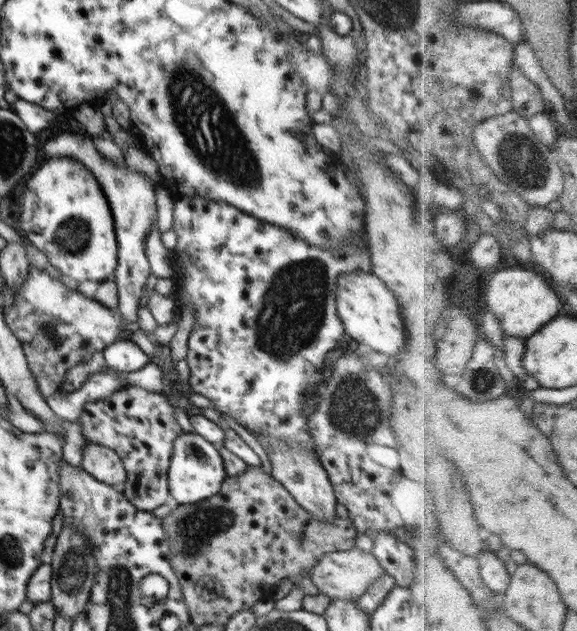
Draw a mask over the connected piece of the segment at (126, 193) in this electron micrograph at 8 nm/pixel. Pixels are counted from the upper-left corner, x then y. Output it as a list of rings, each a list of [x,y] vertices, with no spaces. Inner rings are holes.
[[[84,131],[73,132],[71,138],[51,138],[45,144],[47,158],[53,156],[67,157],[83,163],[93,176],[99,181],[103,192],[109,201],[113,213],[116,239],[118,244],[118,264],[114,271],[113,280],[118,290],[118,307],[127,324],[136,327],[137,311],[143,305],[151,286],[151,268],[145,254],[145,239],[149,231],[155,226],[157,207],[155,198],[155,182],[126,164],[114,164],[107,160],[96,148],[92,136]]]

